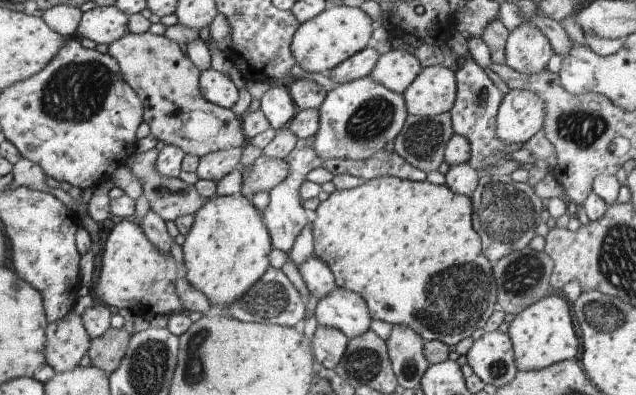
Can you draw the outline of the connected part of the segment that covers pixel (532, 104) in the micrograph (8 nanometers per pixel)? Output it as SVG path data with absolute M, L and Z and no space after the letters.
M510 89L498 107L498 138L507 144L525 143L543 127L545 116L545 102L537 92Z

